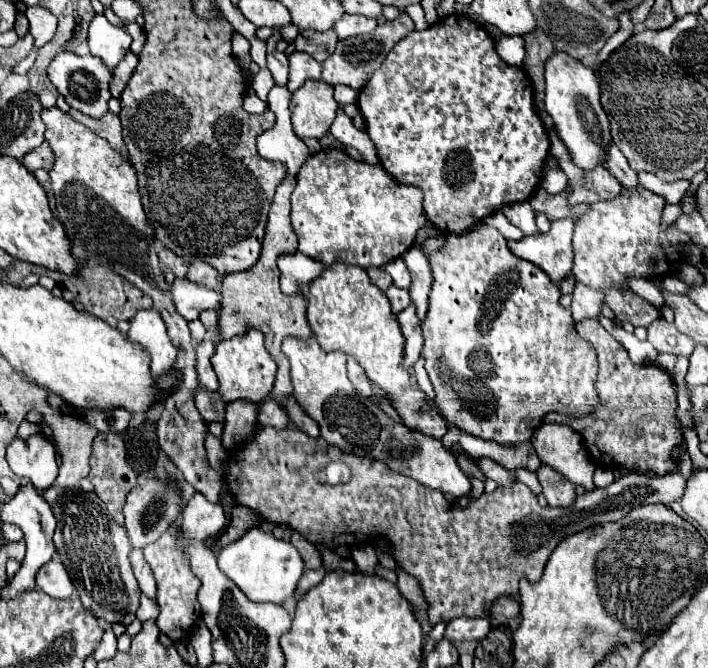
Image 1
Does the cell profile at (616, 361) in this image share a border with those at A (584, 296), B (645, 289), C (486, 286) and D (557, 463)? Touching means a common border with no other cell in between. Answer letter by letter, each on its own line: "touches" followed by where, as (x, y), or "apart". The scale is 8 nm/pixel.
A: touches (585, 318)
B: apart
C: touches (596, 375)
D: touches (577, 433)

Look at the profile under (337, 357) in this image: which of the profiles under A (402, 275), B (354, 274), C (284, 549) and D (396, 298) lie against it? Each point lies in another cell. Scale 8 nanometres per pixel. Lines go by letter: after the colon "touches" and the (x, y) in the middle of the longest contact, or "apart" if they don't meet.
A: apart
B: touches (326, 349)
C: apart
D: apart

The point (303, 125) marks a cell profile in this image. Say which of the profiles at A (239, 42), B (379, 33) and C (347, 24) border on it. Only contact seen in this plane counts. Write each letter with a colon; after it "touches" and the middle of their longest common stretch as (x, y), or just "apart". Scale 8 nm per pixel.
A: apart
B: touches (327, 82)
C: apart

